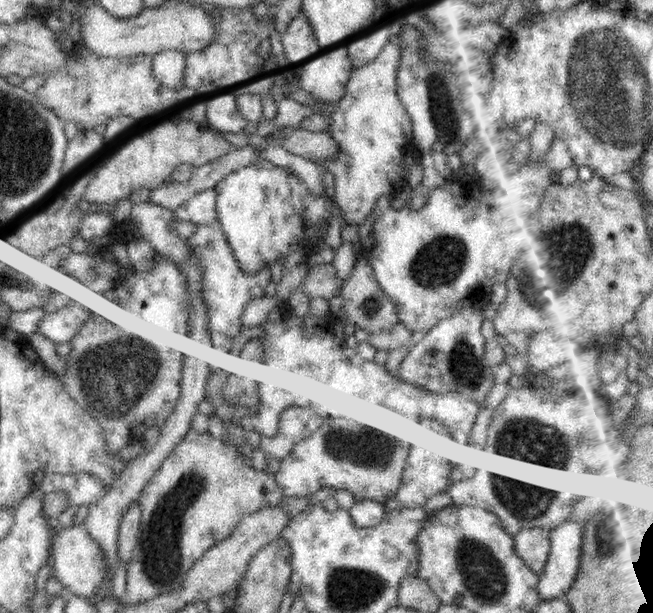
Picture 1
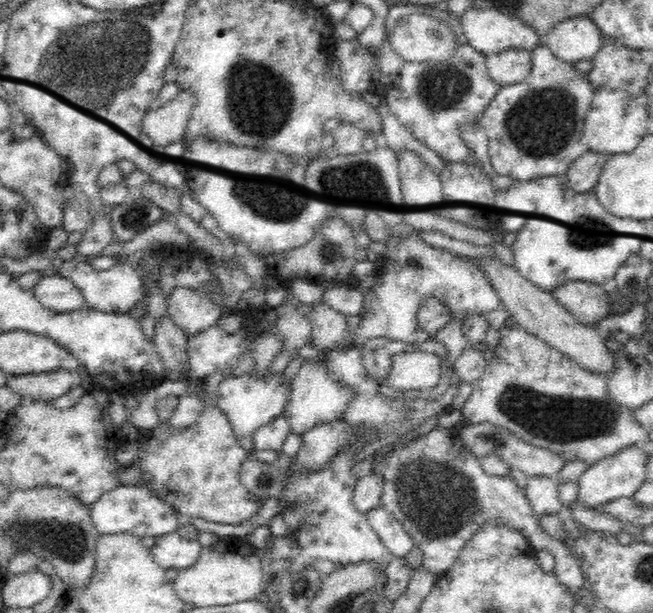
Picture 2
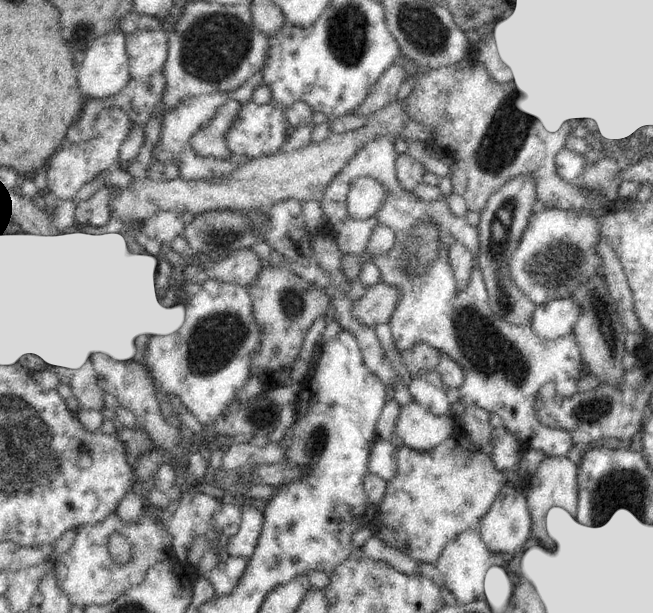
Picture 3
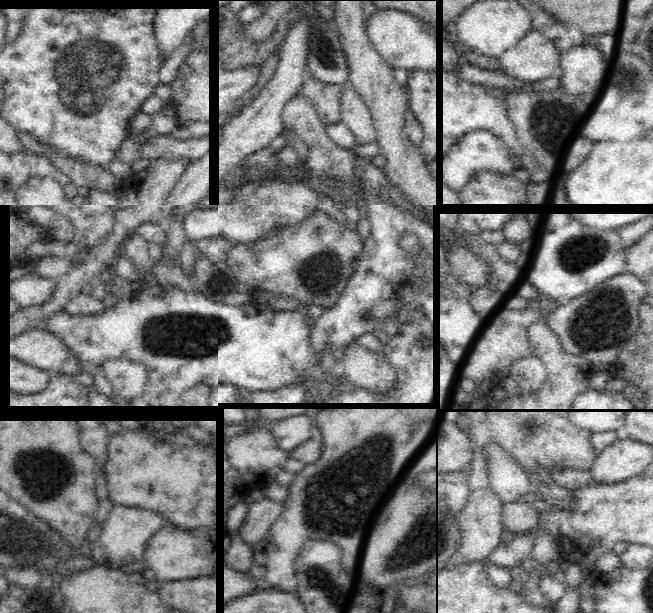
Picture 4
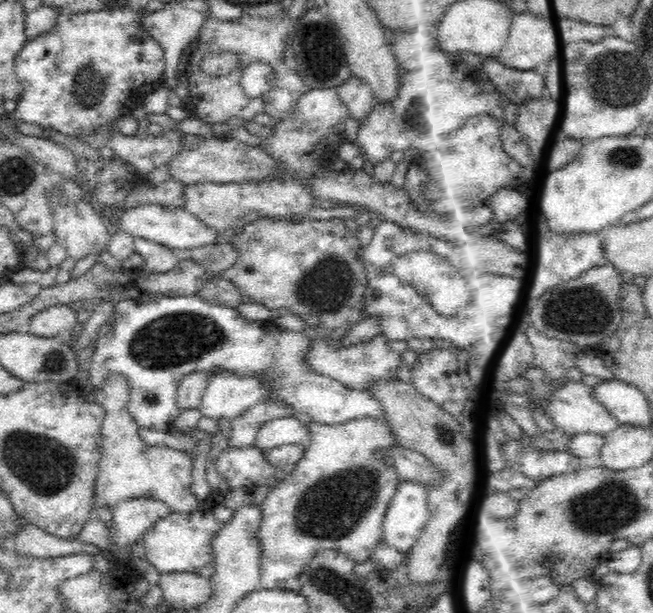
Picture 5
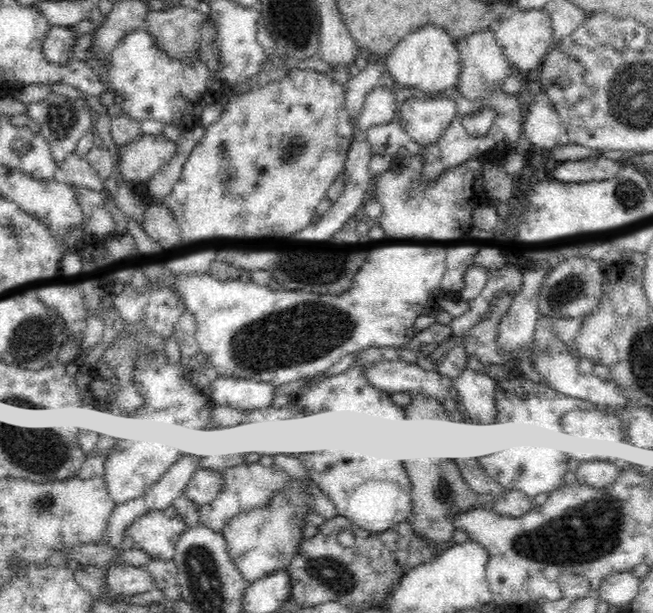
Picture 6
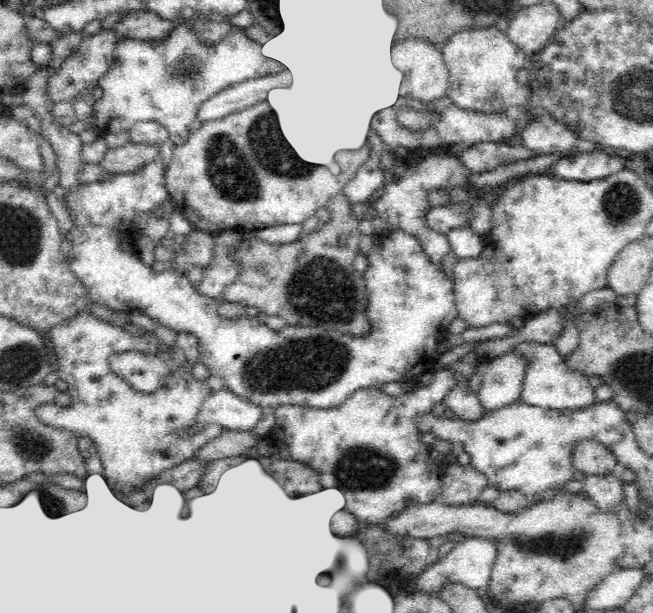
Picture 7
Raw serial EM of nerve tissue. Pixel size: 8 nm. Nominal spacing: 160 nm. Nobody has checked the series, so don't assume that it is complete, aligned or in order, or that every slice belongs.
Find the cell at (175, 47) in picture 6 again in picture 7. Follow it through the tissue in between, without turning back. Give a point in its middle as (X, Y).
(139, 24)

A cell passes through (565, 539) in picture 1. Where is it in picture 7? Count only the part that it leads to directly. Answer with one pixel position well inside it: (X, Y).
(415, 69)

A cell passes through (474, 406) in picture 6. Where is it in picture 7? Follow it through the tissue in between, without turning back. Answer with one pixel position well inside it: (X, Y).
(466, 405)

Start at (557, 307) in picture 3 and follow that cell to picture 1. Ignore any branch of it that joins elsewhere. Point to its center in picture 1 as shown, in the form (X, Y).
(60, 327)

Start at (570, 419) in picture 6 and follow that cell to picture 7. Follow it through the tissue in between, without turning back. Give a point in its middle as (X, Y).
(590, 458)

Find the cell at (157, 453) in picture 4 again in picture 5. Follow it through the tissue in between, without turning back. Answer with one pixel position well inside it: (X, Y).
(130, 469)

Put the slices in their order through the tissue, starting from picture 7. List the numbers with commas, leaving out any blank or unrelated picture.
7, 6, 5, 4, 3, 2, 1

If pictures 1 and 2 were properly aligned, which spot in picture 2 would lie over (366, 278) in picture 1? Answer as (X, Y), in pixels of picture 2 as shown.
(307, 260)

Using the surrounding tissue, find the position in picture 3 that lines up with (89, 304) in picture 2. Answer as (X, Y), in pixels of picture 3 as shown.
(258, 536)

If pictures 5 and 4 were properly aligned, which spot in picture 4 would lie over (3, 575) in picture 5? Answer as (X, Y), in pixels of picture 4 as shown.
(2, 582)

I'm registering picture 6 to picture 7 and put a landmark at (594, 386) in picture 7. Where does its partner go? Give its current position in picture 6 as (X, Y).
(594, 371)

